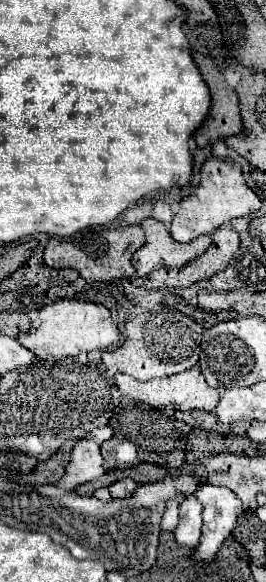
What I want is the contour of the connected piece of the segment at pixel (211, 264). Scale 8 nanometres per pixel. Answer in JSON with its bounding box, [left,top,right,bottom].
[134,219,238,289]

